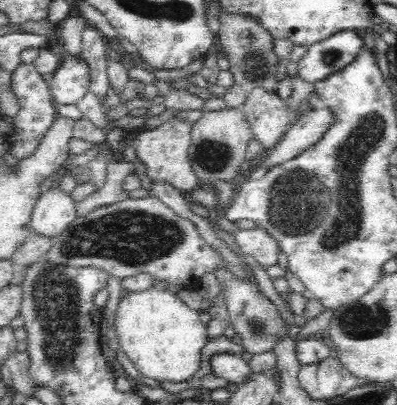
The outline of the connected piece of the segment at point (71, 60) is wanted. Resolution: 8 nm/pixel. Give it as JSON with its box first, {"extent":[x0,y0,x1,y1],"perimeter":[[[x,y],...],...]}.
{"extent":[51,53,91,106],"perimeter":[[[66,53],[54,71],[51,95],[55,106],[76,104],[89,92],[91,67],[80,55]]]}

